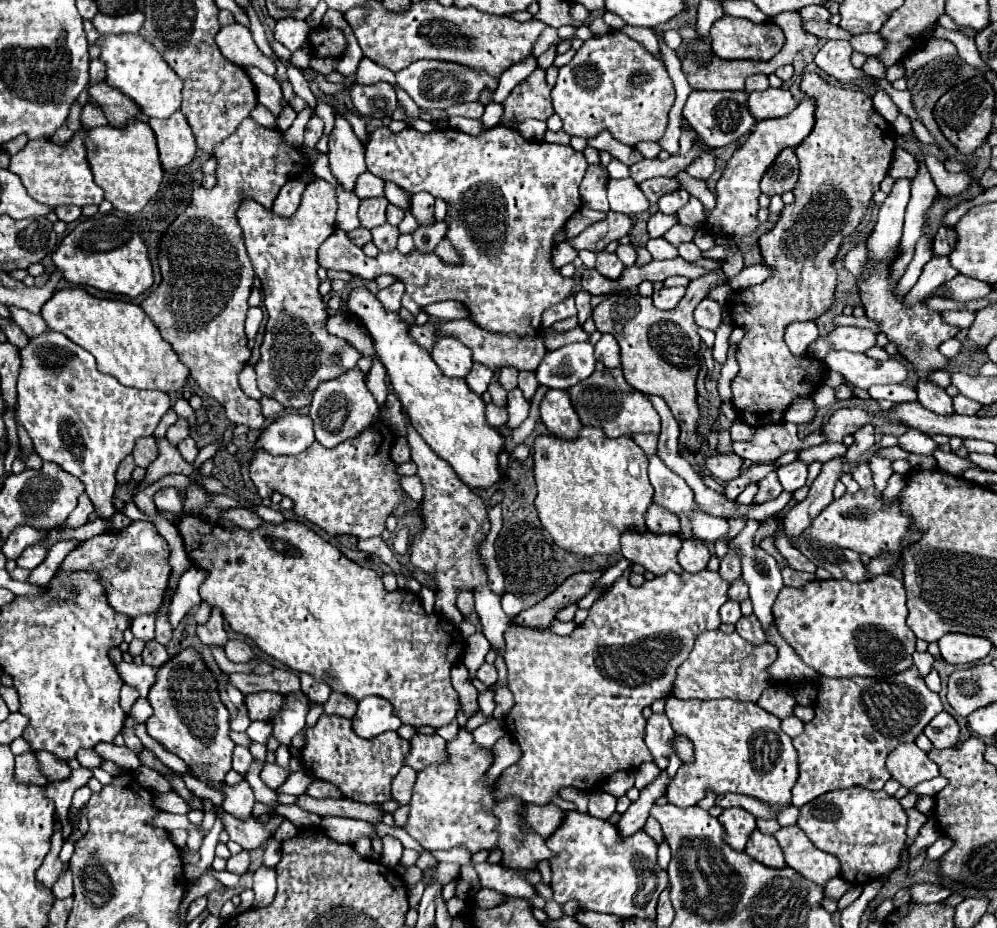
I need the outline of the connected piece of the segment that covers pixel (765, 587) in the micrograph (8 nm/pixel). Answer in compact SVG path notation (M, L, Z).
M748 520L742 534L730 540L730 546L740 548L740 554L744 556L742 576L750 586L750 600L754 604L754 614L758 616L762 628L766 630L772 624L772 604L784 584L776 560L768 552L752 544L752 536L758 530L758 526L760 526L758 521Z

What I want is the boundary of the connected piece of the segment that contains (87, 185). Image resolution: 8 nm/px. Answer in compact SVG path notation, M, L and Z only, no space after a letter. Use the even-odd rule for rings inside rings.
M86 130L78 132L72 142L66 144L66 148L60 148L52 144L50 140L34 140L28 142L18 154L10 158L8 170L20 176L24 188L28 194L52 208L62 206L62 204L76 204L76 206L86 206L86 204L100 204L104 200L102 188L94 182L92 170L86 162L86 148L84 148L84 134Z

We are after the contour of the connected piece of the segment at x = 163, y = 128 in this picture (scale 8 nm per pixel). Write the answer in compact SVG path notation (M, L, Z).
M180 110L166 120L152 118L150 128L154 130L158 140L160 164L164 170L182 168L192 162L196 152L196 140L190 124L184 120L184 114Z

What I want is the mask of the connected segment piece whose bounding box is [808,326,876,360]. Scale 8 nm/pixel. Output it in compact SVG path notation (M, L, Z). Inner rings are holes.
M838 326L826 338L818 338L810 344L808 352L824 360L830 350L848 350L848 352L866 352L868 348L876 346L876 334L870 328L858 326Z

